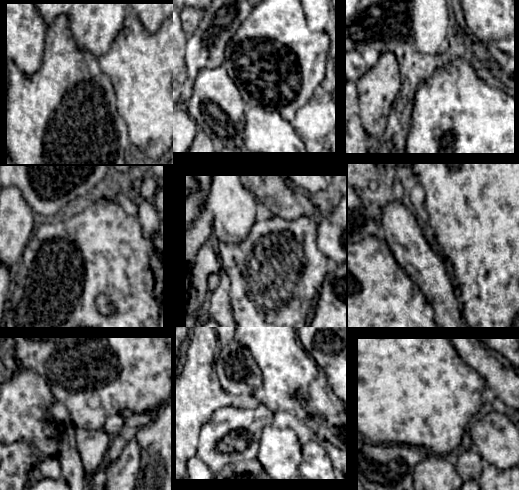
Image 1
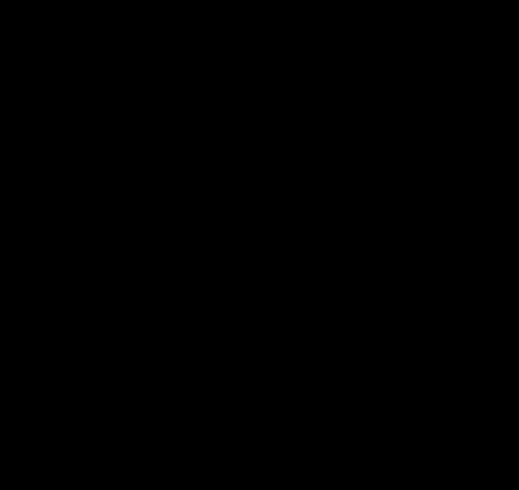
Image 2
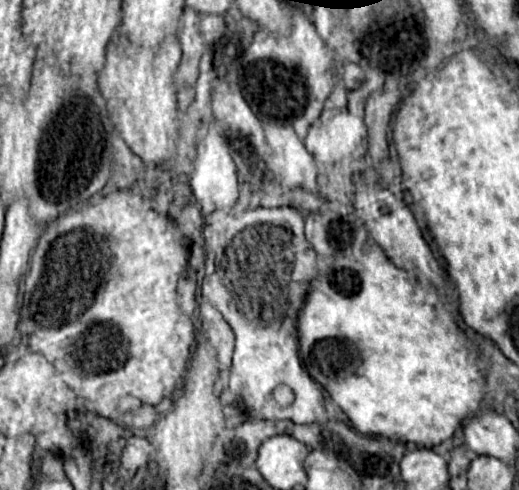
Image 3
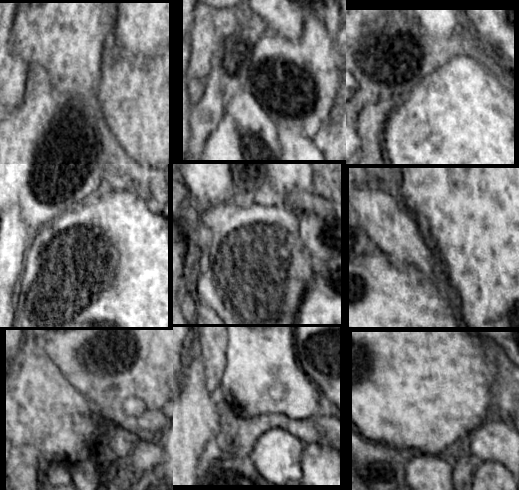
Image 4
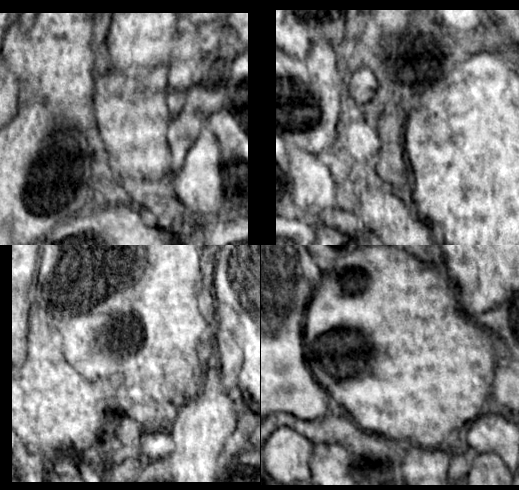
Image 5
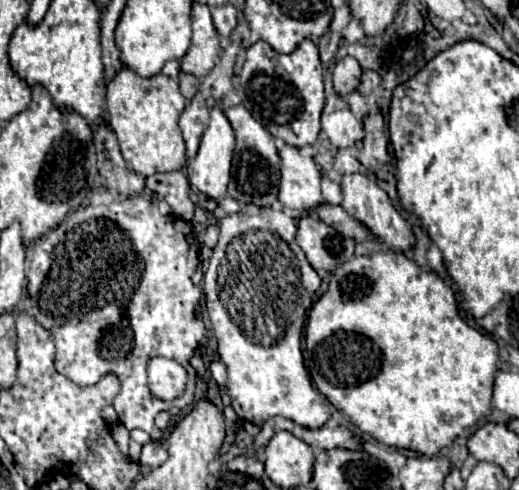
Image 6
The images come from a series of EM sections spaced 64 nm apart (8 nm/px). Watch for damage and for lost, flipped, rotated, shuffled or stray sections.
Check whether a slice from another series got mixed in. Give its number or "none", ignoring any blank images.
none

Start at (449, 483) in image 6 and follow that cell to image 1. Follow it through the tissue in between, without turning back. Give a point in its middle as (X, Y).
(470, 464)

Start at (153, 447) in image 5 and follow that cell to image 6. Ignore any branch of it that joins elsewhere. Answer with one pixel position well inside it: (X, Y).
(152, 455)

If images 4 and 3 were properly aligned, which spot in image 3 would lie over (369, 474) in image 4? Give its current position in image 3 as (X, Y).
(364, 469)

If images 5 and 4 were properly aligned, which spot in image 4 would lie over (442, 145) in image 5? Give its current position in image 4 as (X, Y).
(420, 144)

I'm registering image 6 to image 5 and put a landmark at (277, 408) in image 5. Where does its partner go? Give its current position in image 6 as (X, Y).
(276, 413)

